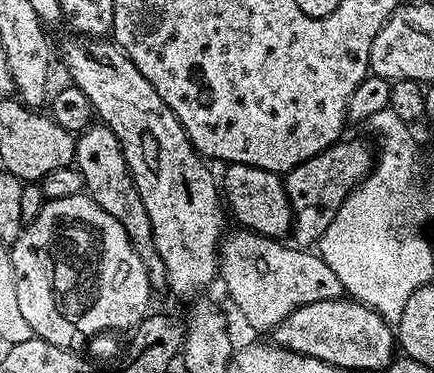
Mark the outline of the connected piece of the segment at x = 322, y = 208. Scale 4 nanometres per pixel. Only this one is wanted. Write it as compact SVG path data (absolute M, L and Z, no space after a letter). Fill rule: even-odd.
M341 140L283 175L285 192L292 206L291 241L300 248L315 247L326 228L330 228L330 220L338 216L338 208L342 208L353 190L368 177L373 165L373 147L371 150L364 142Z

